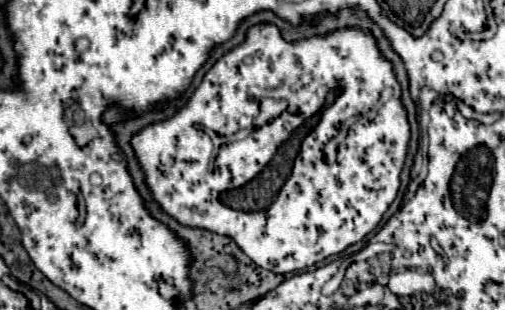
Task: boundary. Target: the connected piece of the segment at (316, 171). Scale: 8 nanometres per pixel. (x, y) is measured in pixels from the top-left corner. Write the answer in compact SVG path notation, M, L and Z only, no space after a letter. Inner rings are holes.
M255 24L249 26L241 46L229 50L207 70L193 96L175 116L145 126L132 138L131 145L145 174L145 182L165 214L183 225L229 236L257 266L276 274L287 274L339 254L375 230L397 196L409 138L411 128L401 102L401 84L393 72L393 64L381 56L371 32L363 28L337 28L327 36L311 36L291 44L283 40L275 24ZM261 98L284 98L288 107L296 112L255 128L241 142L221 144L211 168L213 140L203 128L223 136L235 134L239 124L253 122ZM351 116L359 118L339 146L337 160L327 164L323 146L339 134L343 122ZM161 174L171 174L171 186ZM269 192L277 192L279 196L273 198Z

